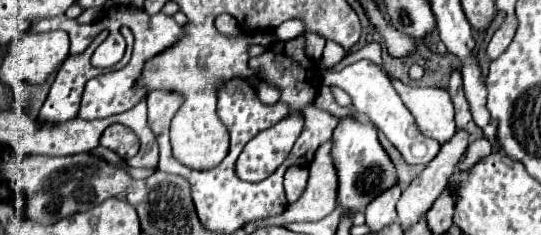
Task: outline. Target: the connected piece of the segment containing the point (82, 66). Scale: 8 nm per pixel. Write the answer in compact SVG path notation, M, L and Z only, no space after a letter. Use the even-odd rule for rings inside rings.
M101 32L87 52L79 56L69 56L57 78L51 84L49 96L39 112L41 122L63 122L75 118L79 112L79 98L83 94L83 86L91 76L105 74L109 68L95 68L91 64L91 56L95 48L109 36L109 32Z

